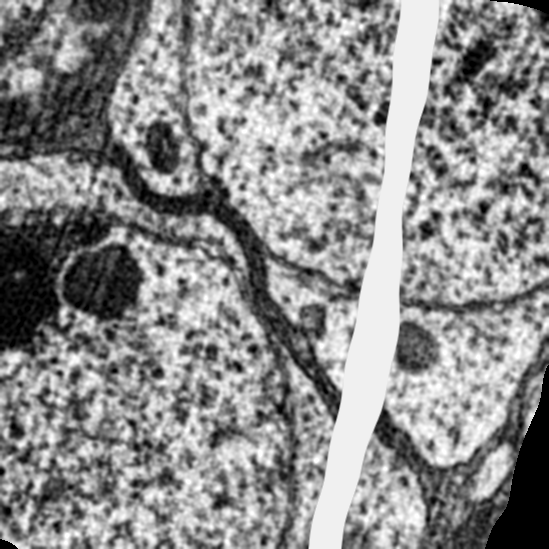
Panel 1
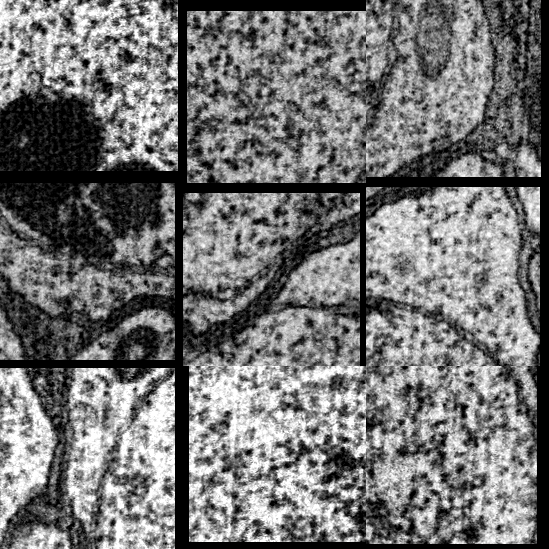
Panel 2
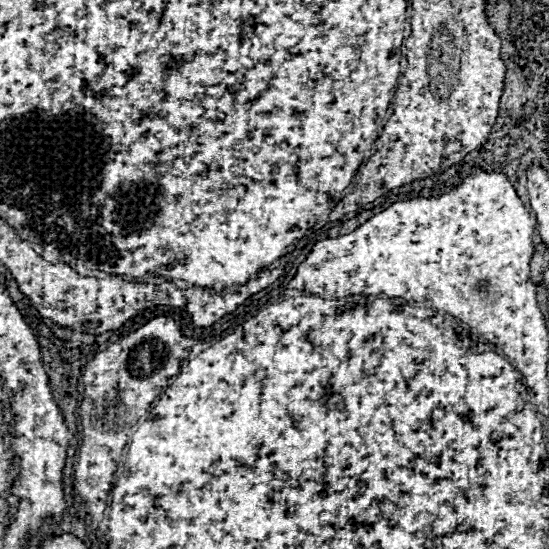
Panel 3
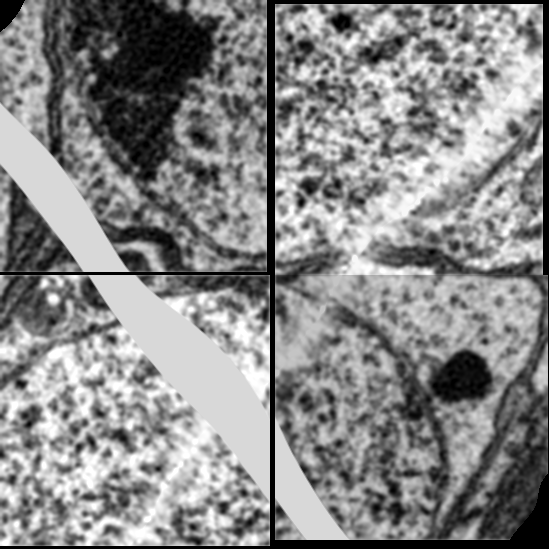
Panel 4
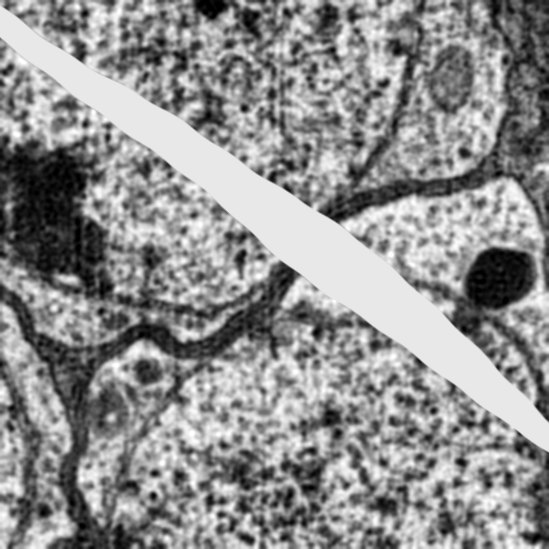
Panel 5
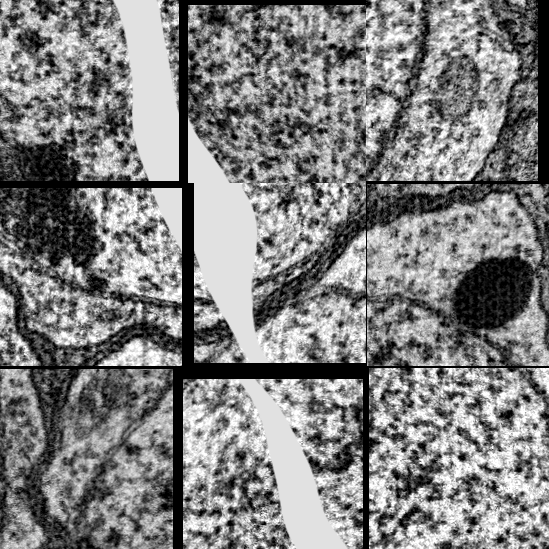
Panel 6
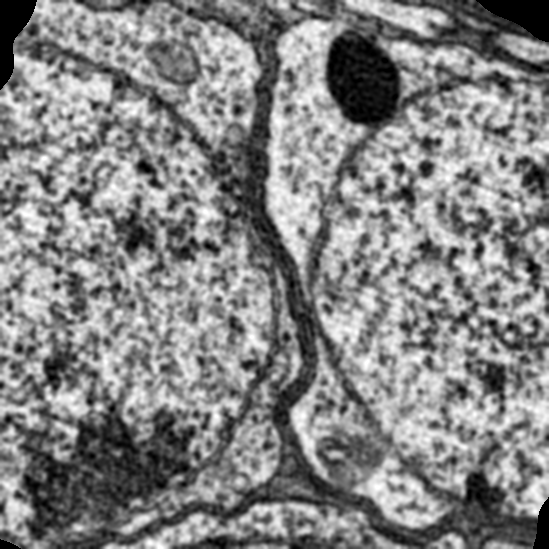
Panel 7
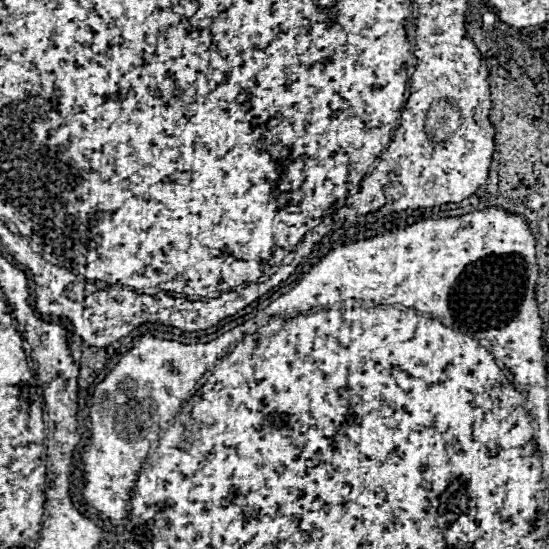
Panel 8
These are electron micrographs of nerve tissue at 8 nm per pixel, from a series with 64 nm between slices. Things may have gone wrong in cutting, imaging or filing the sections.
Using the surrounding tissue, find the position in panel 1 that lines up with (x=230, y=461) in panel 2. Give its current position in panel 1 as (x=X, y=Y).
(x=285, y=74)

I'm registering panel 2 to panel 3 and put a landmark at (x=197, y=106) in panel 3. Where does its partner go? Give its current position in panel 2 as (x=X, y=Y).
(x=201, y=116)

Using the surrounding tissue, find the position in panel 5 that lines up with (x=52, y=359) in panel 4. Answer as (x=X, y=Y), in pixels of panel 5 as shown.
(x=140, y=450)

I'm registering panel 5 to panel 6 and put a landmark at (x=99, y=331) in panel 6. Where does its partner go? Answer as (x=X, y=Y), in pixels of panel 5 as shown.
(x=105, y=334)

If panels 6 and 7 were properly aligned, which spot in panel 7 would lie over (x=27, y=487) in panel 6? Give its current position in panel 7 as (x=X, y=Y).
(x=395, y=541)

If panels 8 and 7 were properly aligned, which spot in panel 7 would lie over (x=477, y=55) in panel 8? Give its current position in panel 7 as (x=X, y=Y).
(x=134, y=11)

